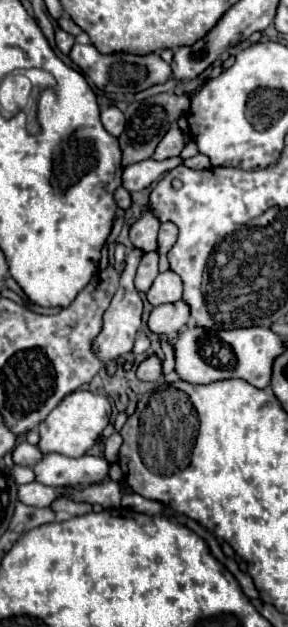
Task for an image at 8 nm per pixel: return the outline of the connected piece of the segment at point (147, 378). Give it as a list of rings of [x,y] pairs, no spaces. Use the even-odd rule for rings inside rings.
[[[149,354],[143,362],[137,364],[135,374],[141,382],[157,382],[163,376],[163,362],[157,354]]]

